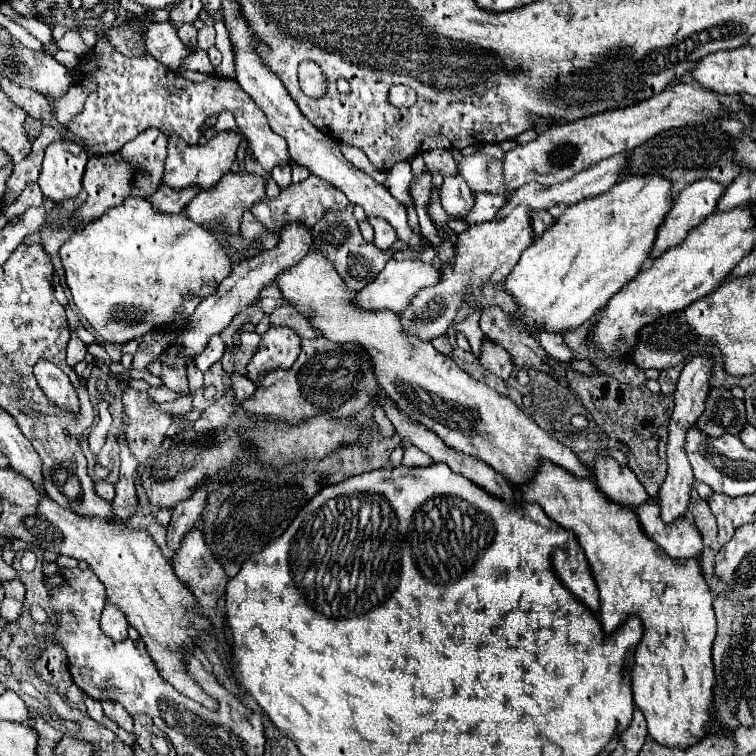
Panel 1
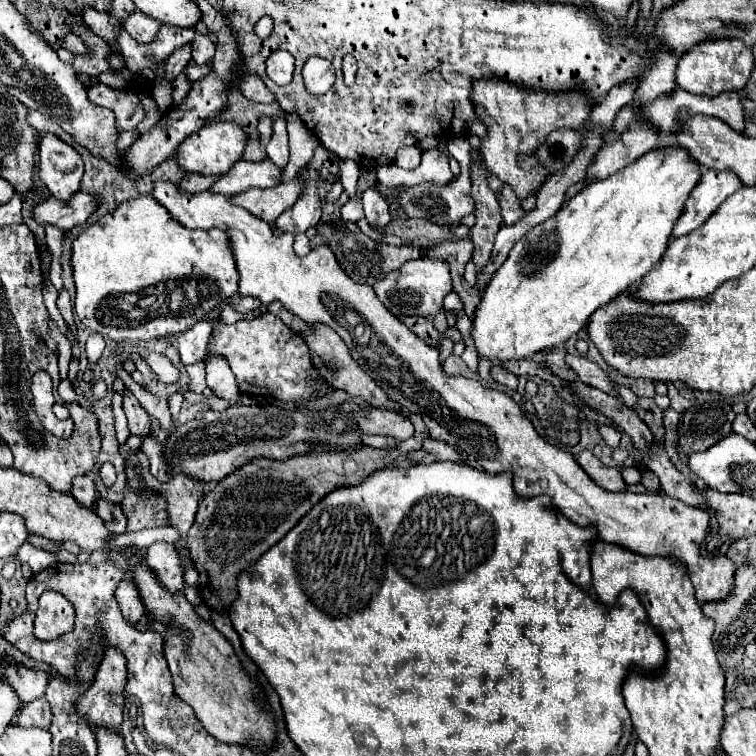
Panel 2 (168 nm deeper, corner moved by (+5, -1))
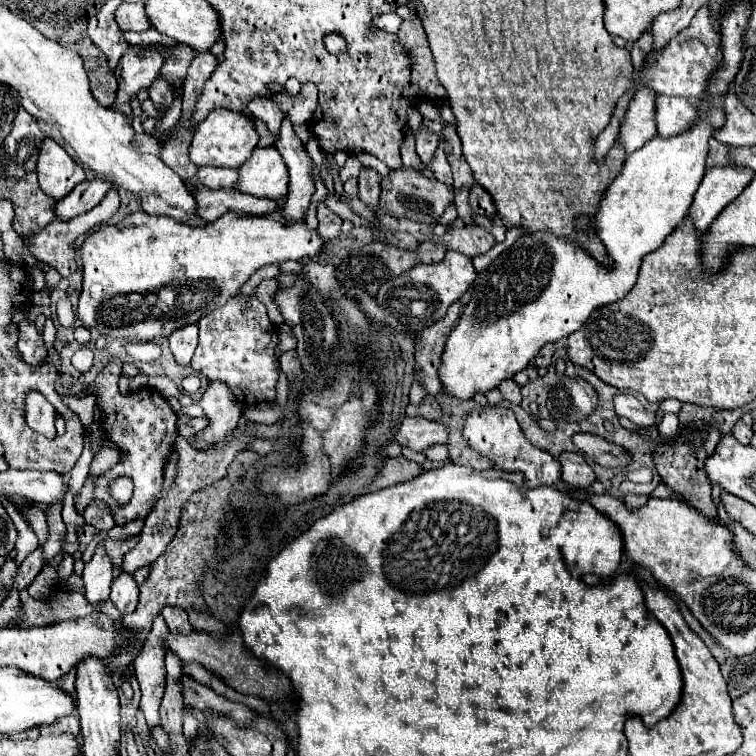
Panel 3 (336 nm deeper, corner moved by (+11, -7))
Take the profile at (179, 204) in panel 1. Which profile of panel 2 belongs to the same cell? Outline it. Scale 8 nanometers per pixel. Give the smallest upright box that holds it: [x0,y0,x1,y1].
[180,173,218,193]

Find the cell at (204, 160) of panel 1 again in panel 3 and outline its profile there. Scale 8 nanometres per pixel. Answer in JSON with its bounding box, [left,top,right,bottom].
[190,109,258,169]

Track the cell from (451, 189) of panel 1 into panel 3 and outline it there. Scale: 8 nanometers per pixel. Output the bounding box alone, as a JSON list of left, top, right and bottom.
[416,127,438,165]

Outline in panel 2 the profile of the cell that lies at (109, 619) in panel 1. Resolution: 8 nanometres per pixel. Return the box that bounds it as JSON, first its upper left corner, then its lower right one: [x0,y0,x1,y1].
[114,577,144,623]

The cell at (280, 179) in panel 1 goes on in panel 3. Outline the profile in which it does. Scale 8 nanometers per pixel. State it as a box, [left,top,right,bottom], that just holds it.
[246,97,284,137]

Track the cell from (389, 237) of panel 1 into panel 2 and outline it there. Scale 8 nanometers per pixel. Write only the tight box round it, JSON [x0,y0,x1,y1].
[362,187,392,227]

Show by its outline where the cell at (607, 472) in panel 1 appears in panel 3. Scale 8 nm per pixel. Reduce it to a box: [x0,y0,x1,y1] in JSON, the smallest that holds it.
[558,453,596,487]

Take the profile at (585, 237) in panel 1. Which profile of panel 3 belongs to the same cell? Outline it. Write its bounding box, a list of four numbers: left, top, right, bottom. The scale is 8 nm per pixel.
[440,1,750,399]

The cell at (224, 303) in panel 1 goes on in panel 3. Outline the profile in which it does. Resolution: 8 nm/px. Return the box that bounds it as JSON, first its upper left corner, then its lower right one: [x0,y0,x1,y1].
[276,119,314,221]

